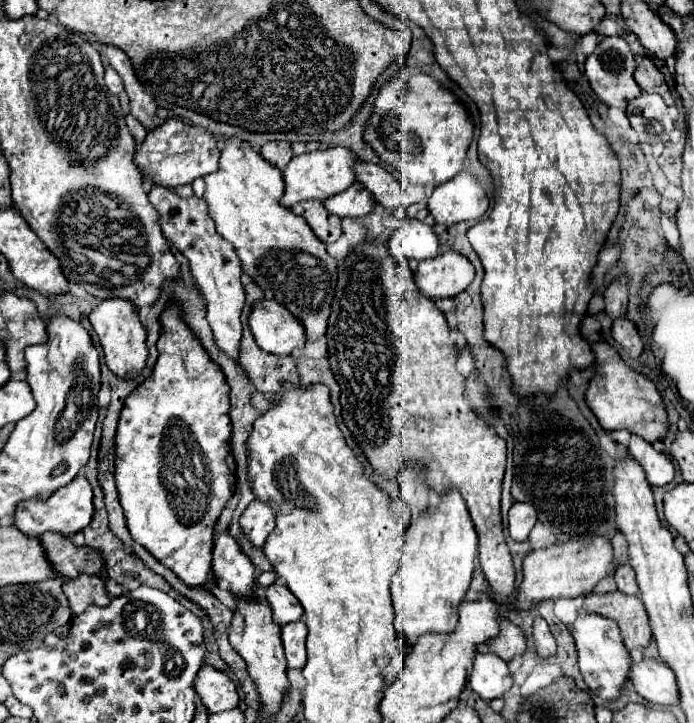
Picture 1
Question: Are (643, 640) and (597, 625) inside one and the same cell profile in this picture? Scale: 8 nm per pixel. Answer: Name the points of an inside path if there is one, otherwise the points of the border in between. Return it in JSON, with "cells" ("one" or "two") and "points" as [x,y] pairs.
{"cells":"two","points":[[582,610],[614,620],[617,627],[621,630],[621,639],[624,641],[624,646],[629,651]]}

